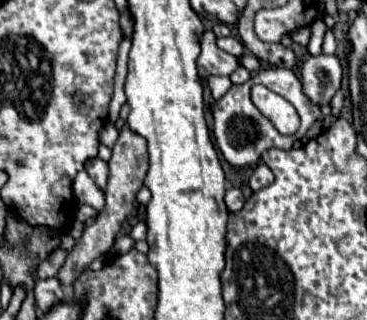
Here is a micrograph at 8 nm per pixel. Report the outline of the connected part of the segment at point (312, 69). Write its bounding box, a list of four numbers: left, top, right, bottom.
[302,55,342,105]

